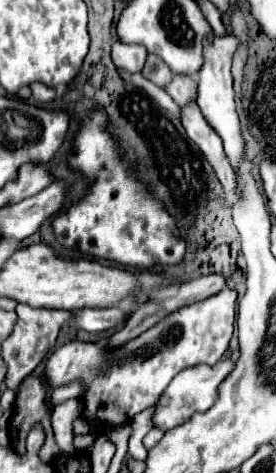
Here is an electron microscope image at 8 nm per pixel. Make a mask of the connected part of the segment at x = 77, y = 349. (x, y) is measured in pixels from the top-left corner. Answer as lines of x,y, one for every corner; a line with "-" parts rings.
225,287
205,301
173,311
149,331
115,351
95,343
71,341
49,357
45,377
51,387
83,379
87,385
83,415
85,419
97,421
103,429
129,423
135,413
159,401
179,371
199,363
215,365
223,357
235,331
235,303
237,291

